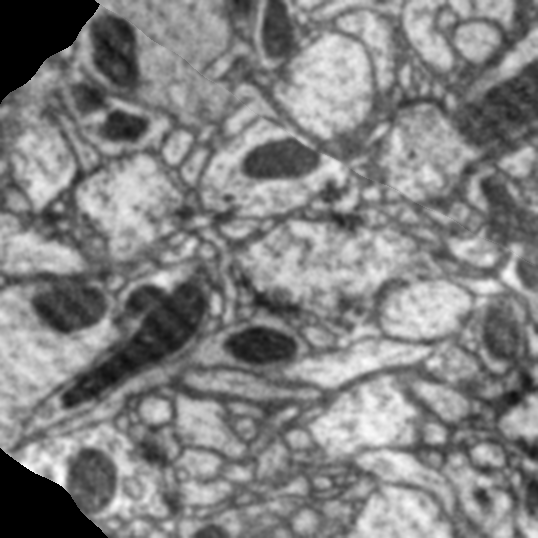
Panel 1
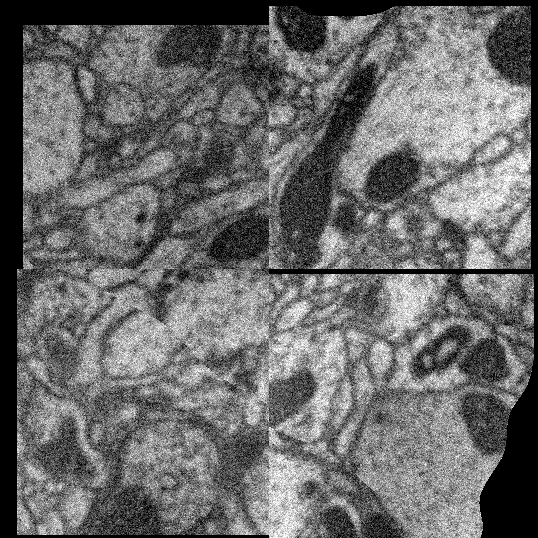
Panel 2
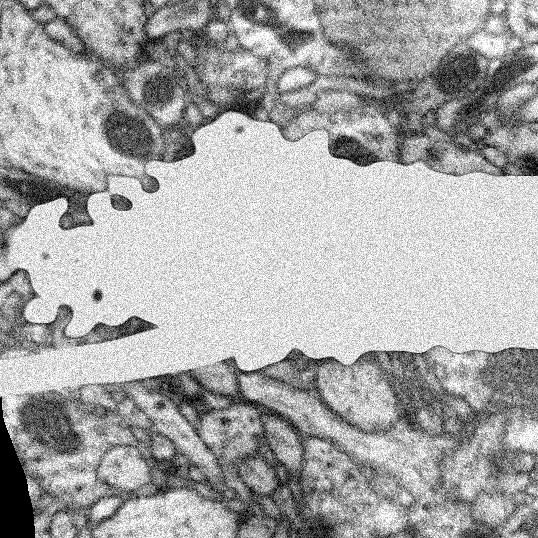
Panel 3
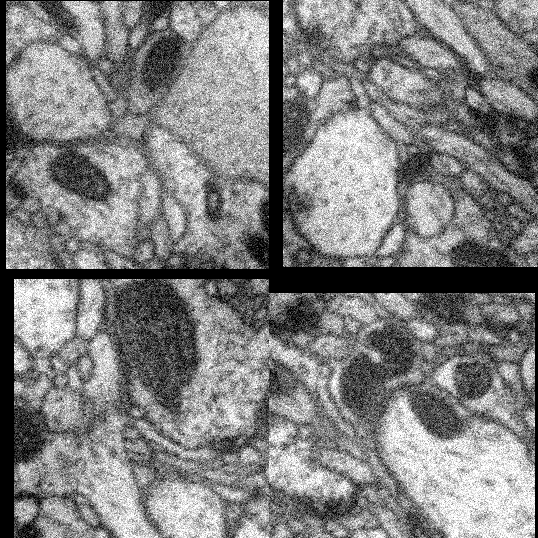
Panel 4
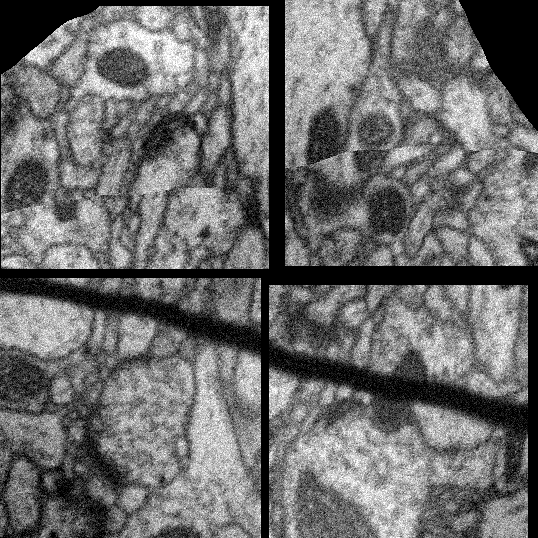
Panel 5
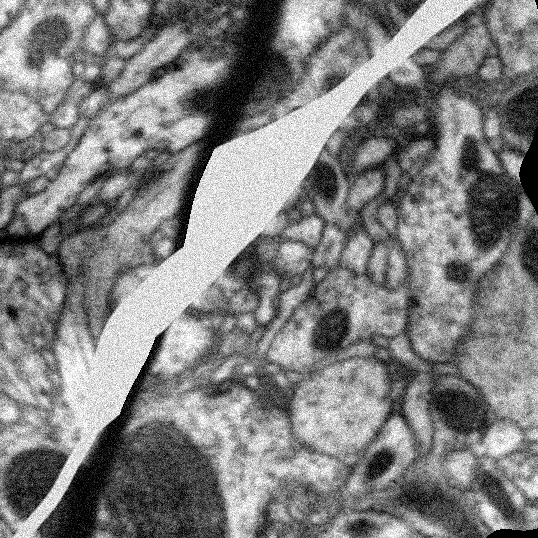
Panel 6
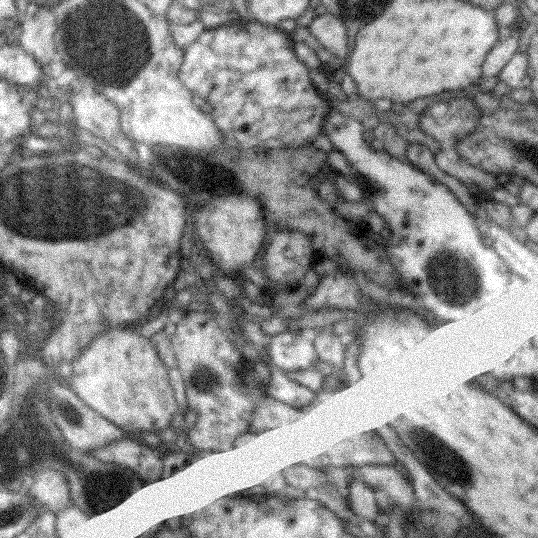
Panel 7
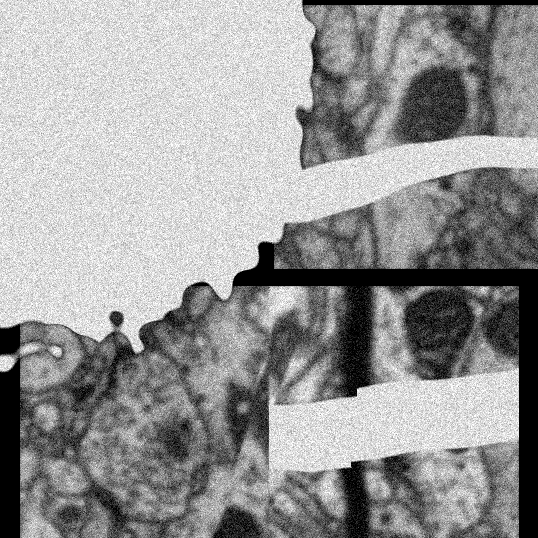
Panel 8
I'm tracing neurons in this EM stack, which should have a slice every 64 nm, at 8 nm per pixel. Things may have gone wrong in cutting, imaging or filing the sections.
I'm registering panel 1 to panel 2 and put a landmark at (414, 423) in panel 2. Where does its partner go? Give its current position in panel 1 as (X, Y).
(178, 77)

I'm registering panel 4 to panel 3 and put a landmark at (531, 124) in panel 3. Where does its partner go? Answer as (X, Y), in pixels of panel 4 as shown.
(97, 5)

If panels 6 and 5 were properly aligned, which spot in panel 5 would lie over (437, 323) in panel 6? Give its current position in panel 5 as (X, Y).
(502, 335)

